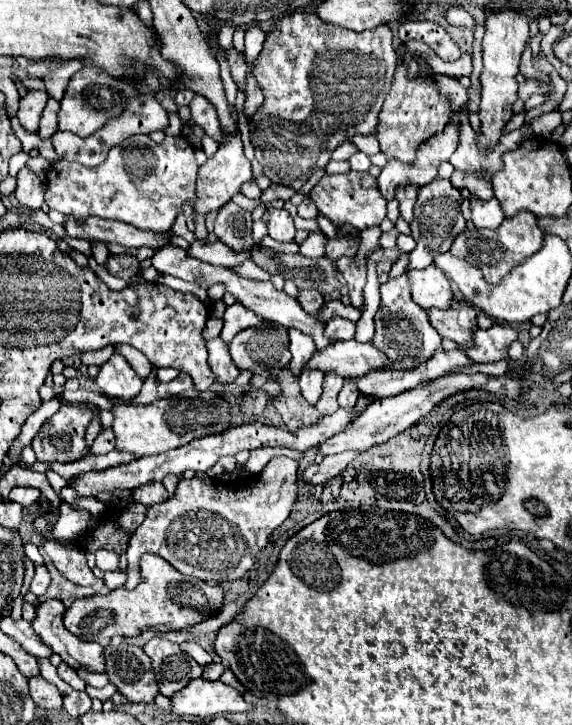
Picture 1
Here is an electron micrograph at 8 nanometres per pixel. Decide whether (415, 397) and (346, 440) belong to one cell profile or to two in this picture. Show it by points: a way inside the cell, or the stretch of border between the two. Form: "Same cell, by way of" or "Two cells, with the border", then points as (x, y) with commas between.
Same cell, by way of (350, 438)

